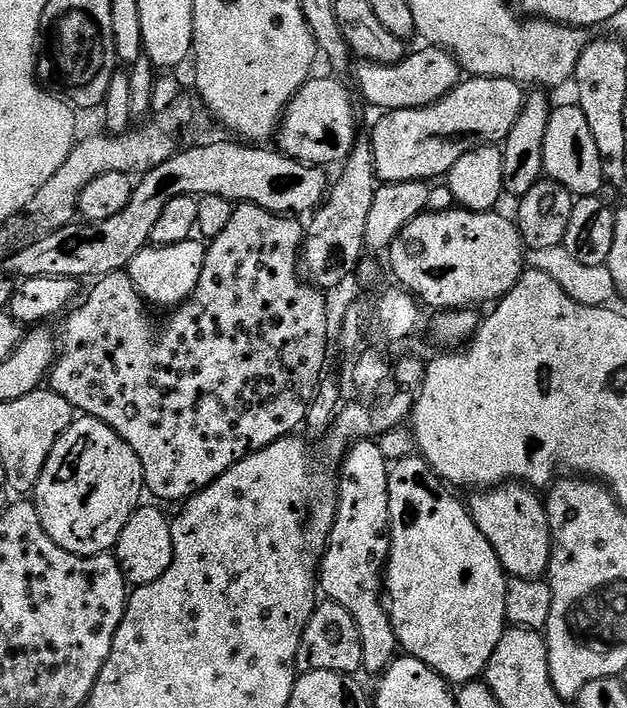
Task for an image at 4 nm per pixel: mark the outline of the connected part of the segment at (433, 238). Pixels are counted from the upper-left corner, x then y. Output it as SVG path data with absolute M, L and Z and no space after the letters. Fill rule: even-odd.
M457 206L448 212L425 210L421 216L414 218L402 230L402 234L398 234L390 249L392 272L400 279L397 280L399 287L435 310L476 310L479 304L499 302L505 294L514 290L520 275L526 270L526 245L515 223L498 213L496 210L469 212Z

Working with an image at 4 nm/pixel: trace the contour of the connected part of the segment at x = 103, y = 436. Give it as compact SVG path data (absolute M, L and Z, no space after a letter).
M81 415L73 419L72 424L61 434L46 466L42 478L36 484L34 503L42 526L62 550L75 556L103 556L115 549L118 538L130 522L130 518L141 507L140 495L145 495L144 471L138 454L117 434L93 416Z

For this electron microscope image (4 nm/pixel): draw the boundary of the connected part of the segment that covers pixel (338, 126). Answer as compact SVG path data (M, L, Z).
M319 76L304 83L296 97L288 103L274 144L285 156L303 164L339 165L351 154L358 135L356 112L352 109L352 96L346 85L328 76Z

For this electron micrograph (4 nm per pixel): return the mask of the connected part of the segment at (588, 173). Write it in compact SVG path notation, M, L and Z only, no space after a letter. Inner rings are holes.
M564 104L553 107L552 117L550 118L550 126L546 126L546 146L544 147L544 171L547 179L557 180L562 186L566 186L566 190L572 192L573 197L579 198L581 196L594 196L601 190L600 187L605 187L606 181L604 179L604 167L602 166L602 158L598 158L598 146L594 143L594 134L590 134L590 125L586 122L586 114L582 114L582 110L575 104Z

